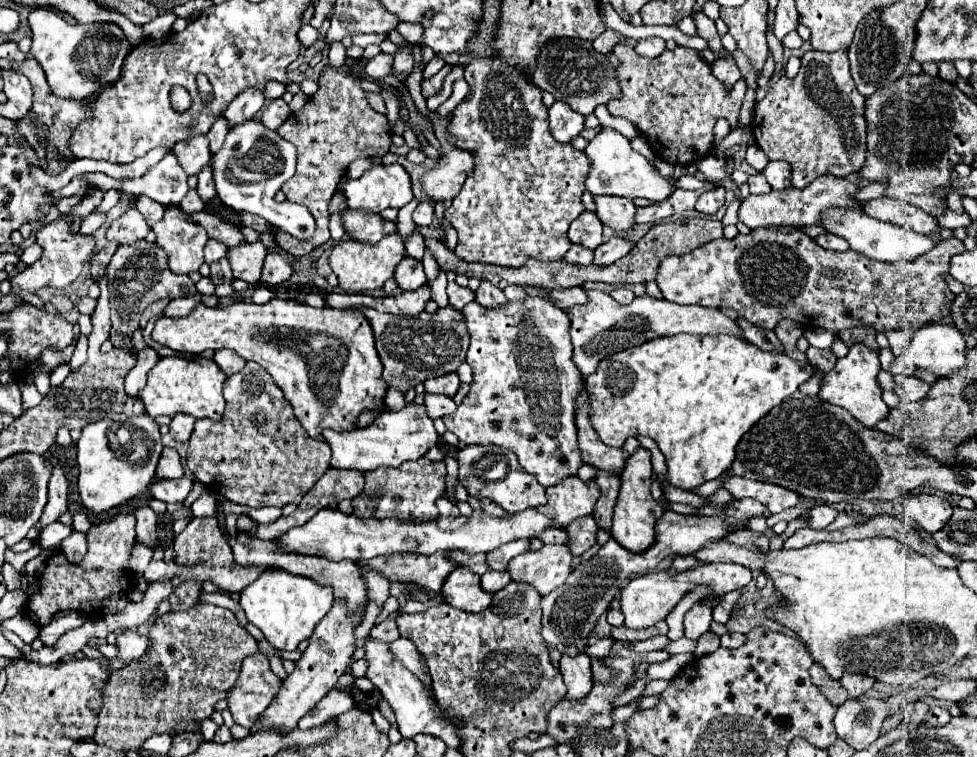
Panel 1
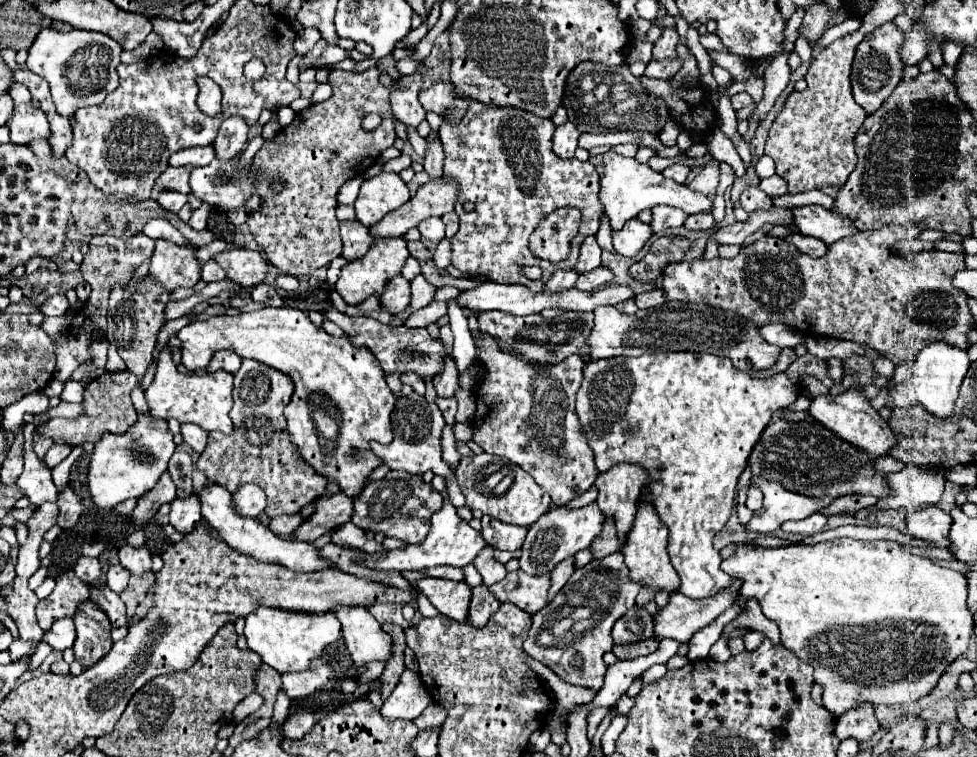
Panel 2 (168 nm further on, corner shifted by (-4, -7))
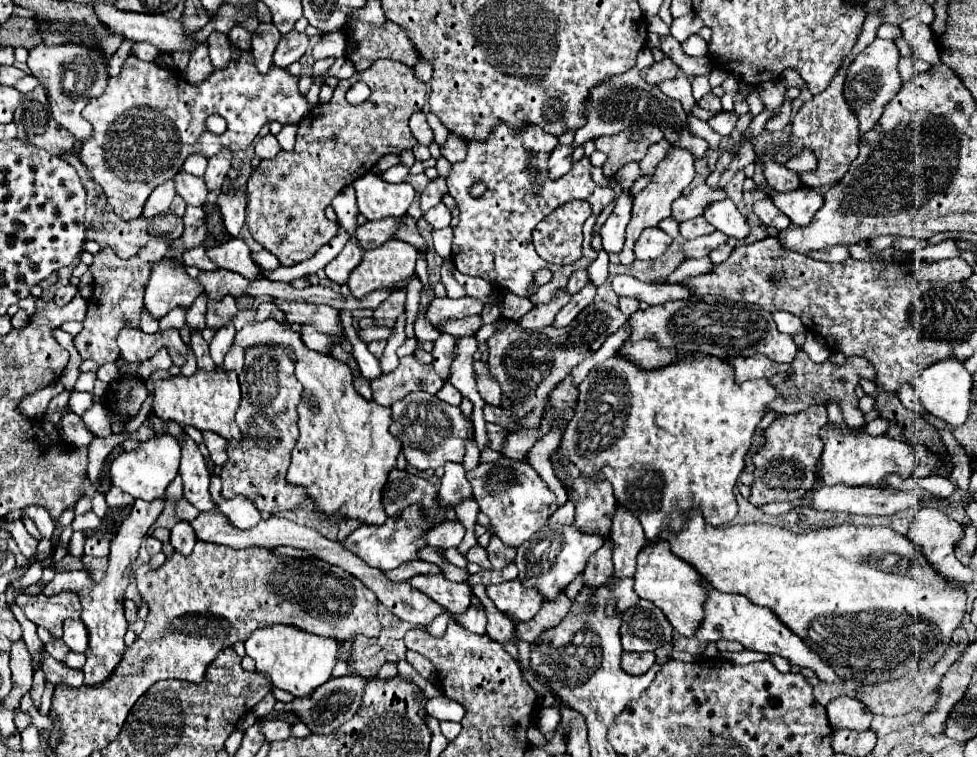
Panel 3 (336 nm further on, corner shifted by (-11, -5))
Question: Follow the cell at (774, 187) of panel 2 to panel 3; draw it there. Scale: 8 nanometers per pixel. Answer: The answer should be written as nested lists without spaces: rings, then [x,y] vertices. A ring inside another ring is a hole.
[[[767,162],[763,166],[763,174],[765,174],[765,180],[769,182],[769,186],[775,188],[777,192],[793,192],[801,186],[797,172],[791,172],[785,166],[775,164],[775,162]]]

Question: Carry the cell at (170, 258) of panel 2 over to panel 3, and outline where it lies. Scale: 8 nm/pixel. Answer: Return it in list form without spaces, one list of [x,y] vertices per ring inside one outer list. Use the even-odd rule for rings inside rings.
[[[161,258],[153,264],[145,286],[145,308],[159,320],[175,306],[189,308],[201,292],[201,284],[187,276],[183,264]]]

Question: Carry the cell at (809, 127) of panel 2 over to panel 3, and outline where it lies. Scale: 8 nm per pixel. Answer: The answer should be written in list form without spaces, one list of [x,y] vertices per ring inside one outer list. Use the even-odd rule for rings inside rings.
[[[875,12],[865,18],[865,24],[863,24],[863,28],[859,32],[859,38],[857,38],[857,44],[853,46],[853,50],[849,52],[849,56],[843,58],[843,64],[837,70],[837,74],[833,76],[831,84],[821,94],[817,94],[811,100],[807,100],[799,108],[799,112],[795,114],[795,118],[791,122],[791,134],[787,138],[787,142],[783,142],[781,150],[789,158],[799,156],[803,150],[813,152],[815,158],[817,158],[817,168],[815,170],[809,170],[809,172],[801,172],[799,174],[801,186],[821,188],[821,186],[837,184],[845,176],[849,164],[857,158],[857,152],[859,152],[859,120],[857,120],[857,114],[851,110],[849,102],[845,100],[843,84],[845,84],[847,70],[849,70],[851,62],[857,58],[857,54],[861,54],[875,40],[875,32],[877,32],[877,26],[879,24],[881,24],[881,18]]]

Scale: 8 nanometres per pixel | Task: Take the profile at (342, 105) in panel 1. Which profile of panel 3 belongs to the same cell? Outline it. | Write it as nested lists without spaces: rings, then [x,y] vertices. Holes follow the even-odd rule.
[[[377,60],[365,72],[359,72],[347,80],[339,80],[333,98],[327,104],[317,104],[315,108],[311,108],[311,112],[299,122],[297,142],[291,152],[281,150],[275,158],[261,160],[261,164],[253,170],[247,182],[245,224],[249,226],[249,232],[253,234],[253,238],[265,250],[269,250],[279,258],[281,266],[295,266],[315,256],[315,252],[323,244],[327,244],[331,238],[337,236],[339,224],[331,222],[325,216],[325,208],[345,186],[365,176],[365,172],[371,172],[371,168],[385,154],[399,154],[401,150],[415,146],[413,142],[417,140],[413,140],[413,134],[409,130],[409,116],[423,108],[425,92],[427,92],[427,86],[415,76],[413,68],[395,60]],[[359,80],[371,88],[371,96],[363,104],[353,106],[345,100],[345,94]]]

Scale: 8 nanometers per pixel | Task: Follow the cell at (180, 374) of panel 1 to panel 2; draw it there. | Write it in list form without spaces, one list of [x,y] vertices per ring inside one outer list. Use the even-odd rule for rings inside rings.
[[[166,346],[158,356],[156,376],[146,390],[146,402],[154,418],[176,418],[180,424],[190,422],[206,432],[218,430],[232,434],[232,420],[228,416],[232,408],[232,374],[226,370],[218,370],[214,374],[182,374],[170,356],[170,346]]]

